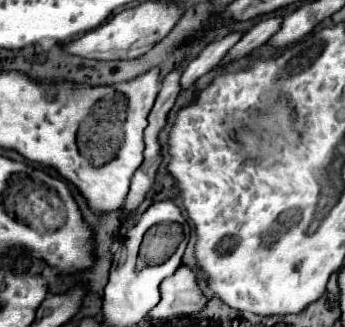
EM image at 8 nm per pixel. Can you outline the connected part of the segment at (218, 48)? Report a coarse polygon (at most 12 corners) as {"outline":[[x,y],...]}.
{"outline":[[240,31],[212,41],[182,73],[182,89],[208,73],[240,41]]}

